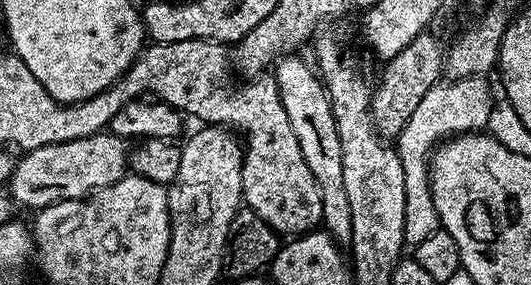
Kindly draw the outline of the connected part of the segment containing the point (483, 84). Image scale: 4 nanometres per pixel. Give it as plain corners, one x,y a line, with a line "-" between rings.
486,76
482,77
456,77
454,79
440,80
421,99
417,111
397,138
397,148
401,167
405,171
405,235
404,242
414,247
433,235
433,231
441,228
437,207
433,207
431,194
431,175
429,172
429,158
433,150
440,143
461,133
473,133
482,130
487,124
491,114
493,96
491,85

